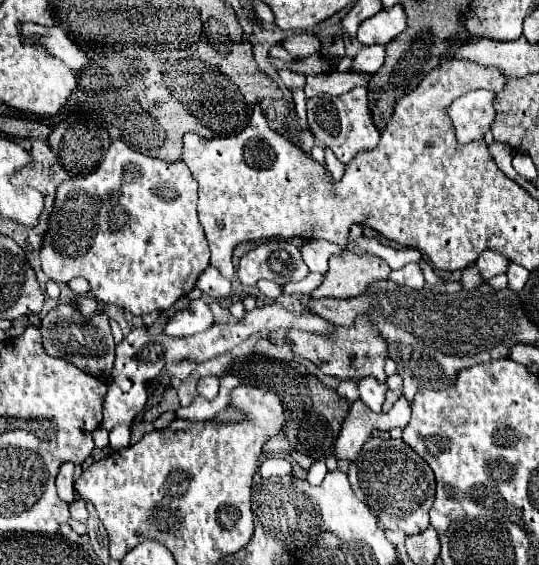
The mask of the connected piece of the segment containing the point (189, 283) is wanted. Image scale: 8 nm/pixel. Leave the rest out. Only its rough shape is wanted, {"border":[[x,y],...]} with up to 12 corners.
{"border":[[117,140],[39,258],[133,316],[209,266],[197,182]]}

